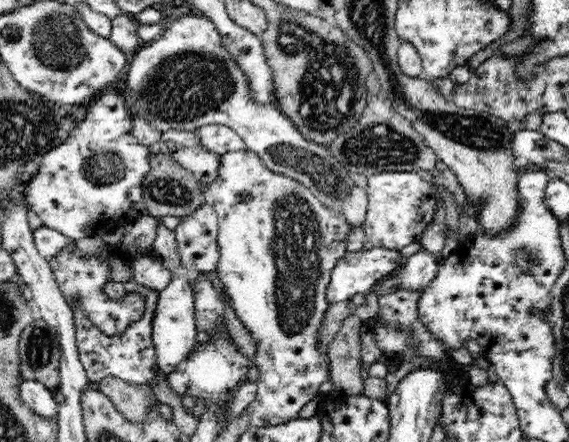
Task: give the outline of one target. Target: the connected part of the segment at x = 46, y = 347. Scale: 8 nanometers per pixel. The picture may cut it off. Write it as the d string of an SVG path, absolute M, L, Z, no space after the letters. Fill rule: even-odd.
M38 317L24 328L18 341L23 379L39 381L48 389L59 385L61 347L54 329Z

